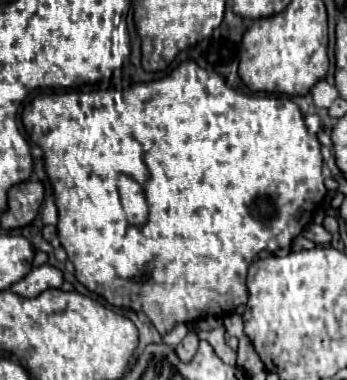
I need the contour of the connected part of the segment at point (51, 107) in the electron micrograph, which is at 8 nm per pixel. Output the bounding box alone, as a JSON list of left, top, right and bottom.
[22,60,326,334]

